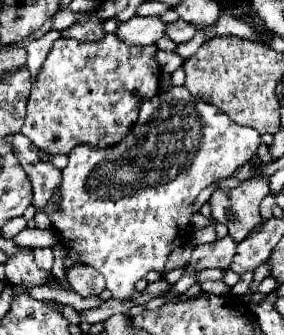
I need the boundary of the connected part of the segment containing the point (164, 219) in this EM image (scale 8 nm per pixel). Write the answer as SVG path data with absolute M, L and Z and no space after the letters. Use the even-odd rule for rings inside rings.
M185 86L171 88L143 102L135 130L117 146L107 150L75 146L75 150L71 150L69 164L63 170L61 210L47 210L47 216L61 242L69 250L79 252L85 264L105 276L107 290L111 290L113 298L127 300L135 294L137 280L149 270L157 270L163 276L169 254L177 246L187 244L191 234L189 218L193 216L191 206L197 194L213 182L233 176L237 168L257 154L259 144L261 136L257 130L231 122L231 118L211 104L197 102Z

